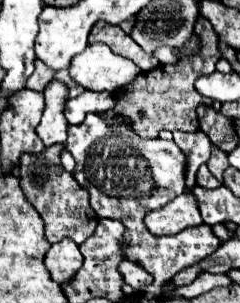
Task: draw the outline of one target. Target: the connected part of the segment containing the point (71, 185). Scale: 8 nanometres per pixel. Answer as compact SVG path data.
M61 144L51 146L39 154L25 154L19 166L19 180L21 190L29 204L39 212L45 222L45 238L55 244L65 236L71 238L75 244L83 244L93 232L99 222L93 208L89 206L89 192L85 192L77 180L61 166Z

